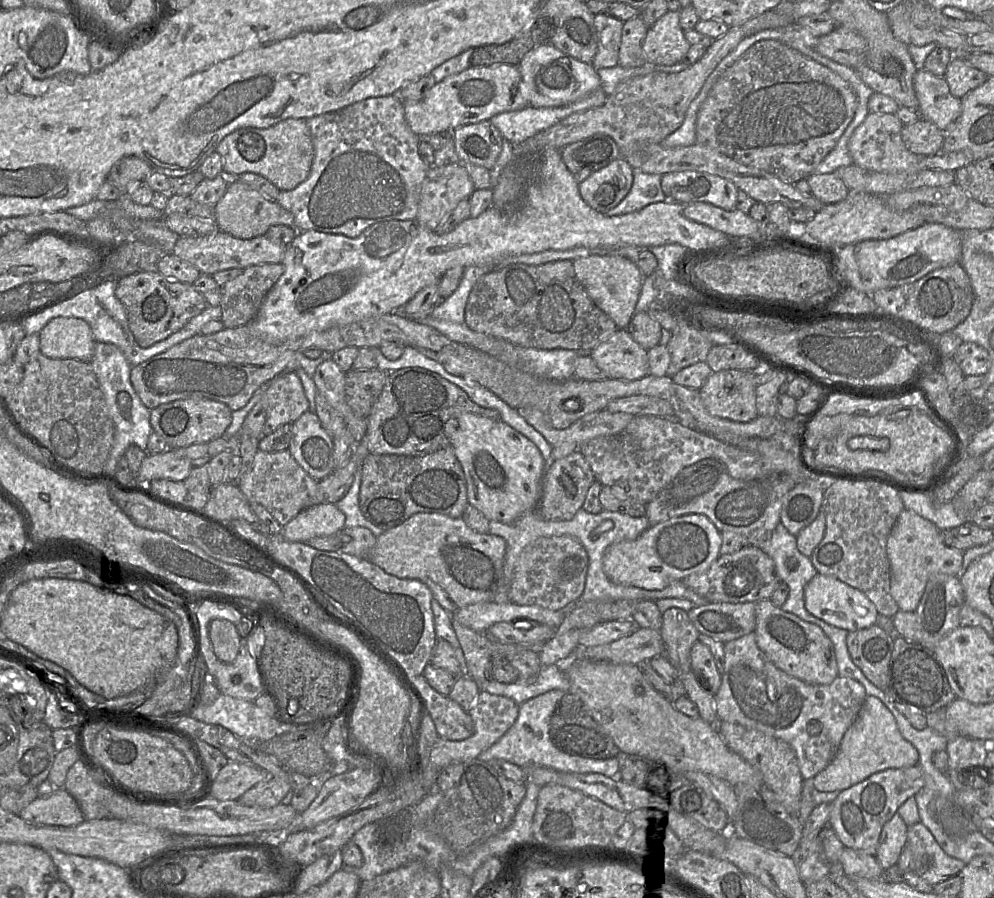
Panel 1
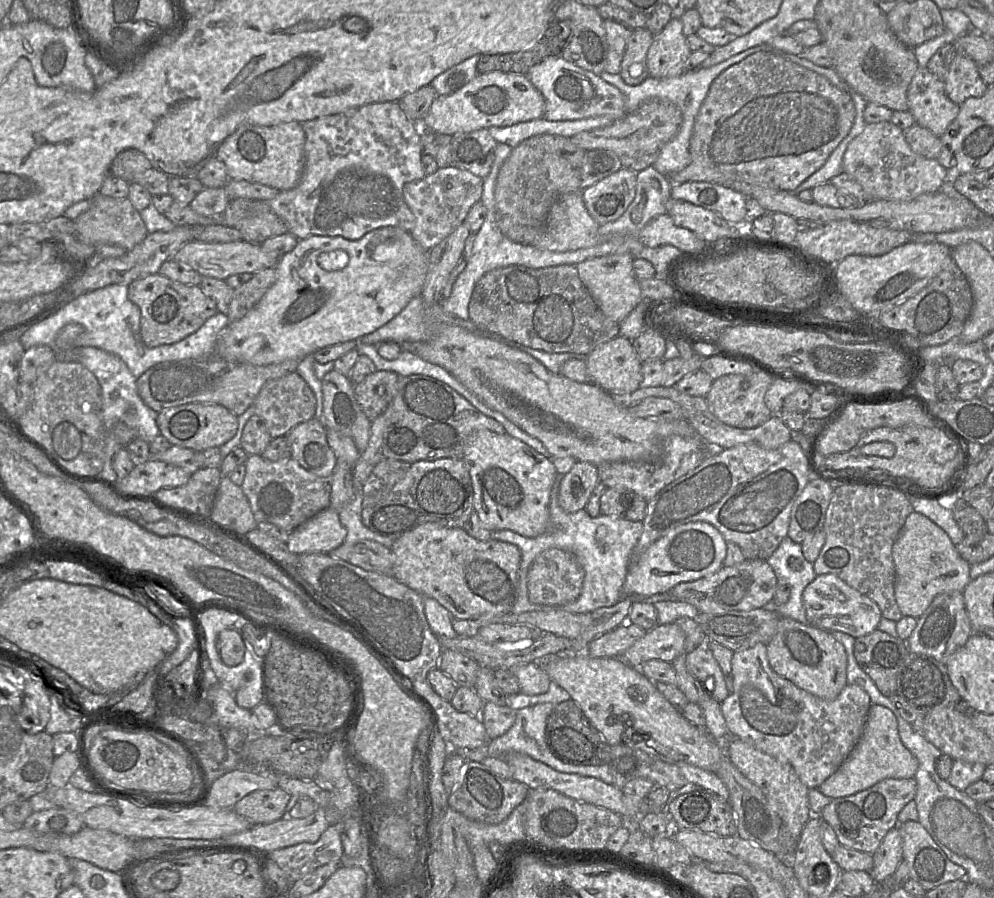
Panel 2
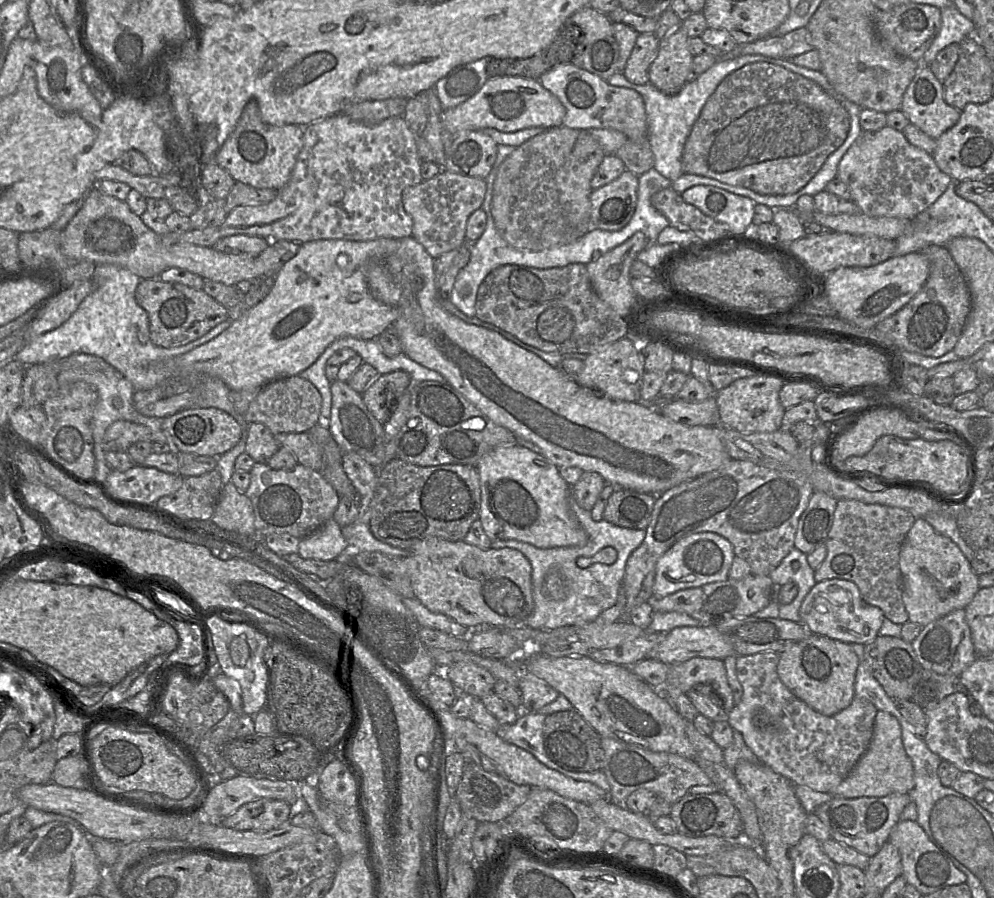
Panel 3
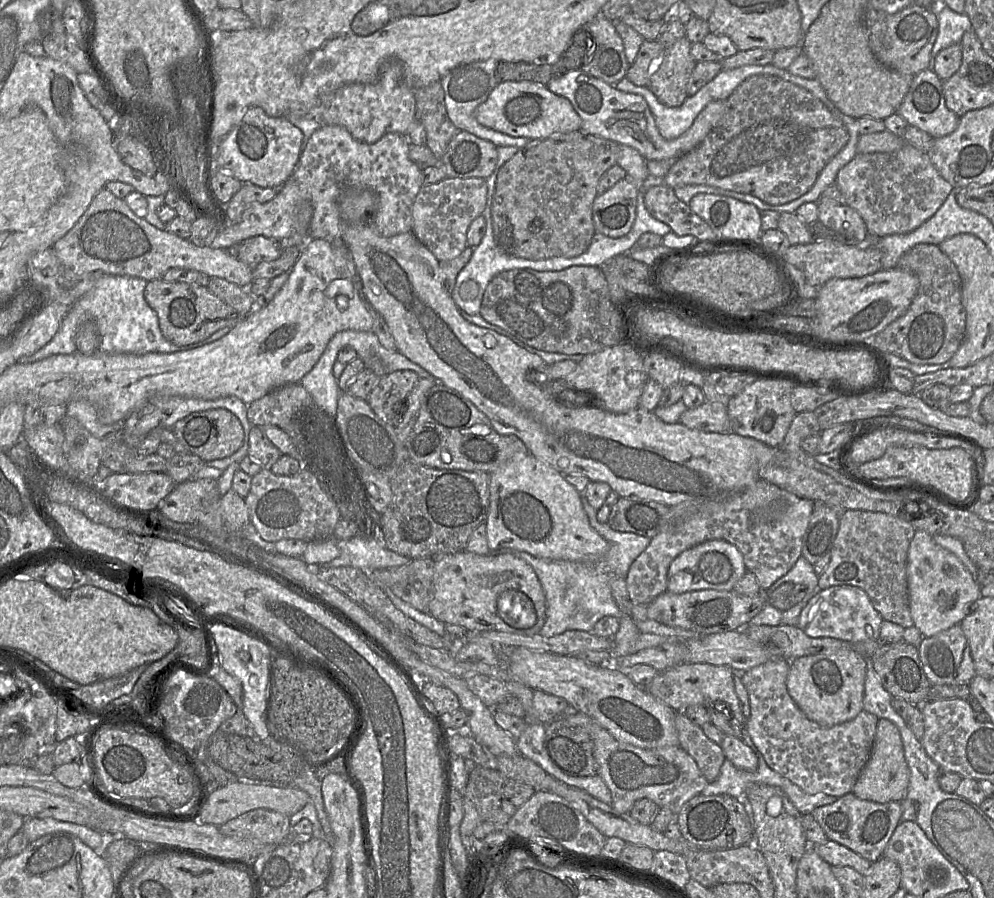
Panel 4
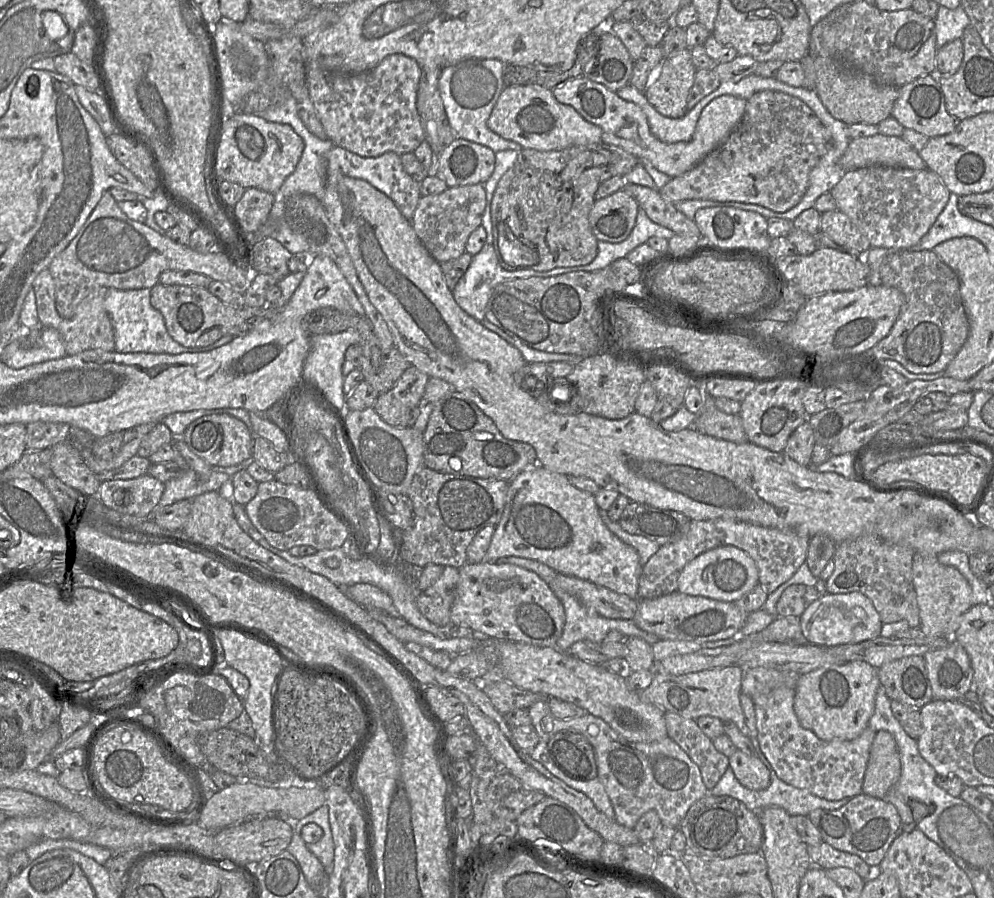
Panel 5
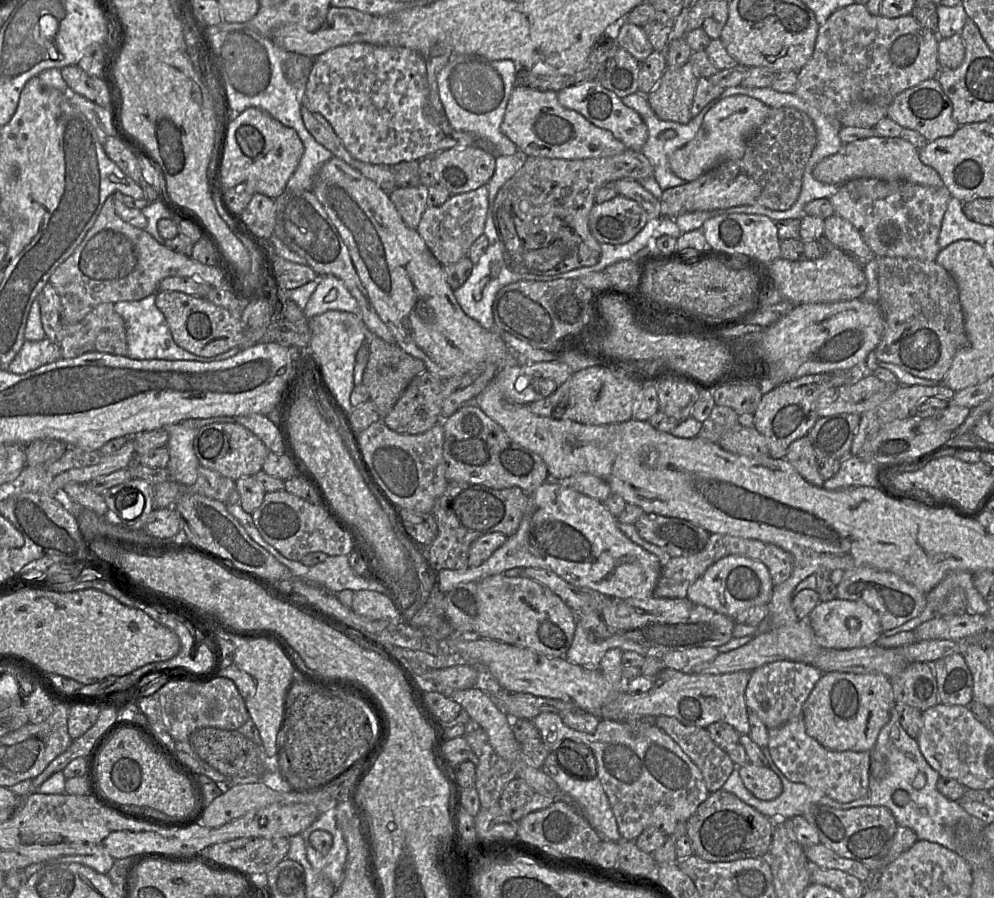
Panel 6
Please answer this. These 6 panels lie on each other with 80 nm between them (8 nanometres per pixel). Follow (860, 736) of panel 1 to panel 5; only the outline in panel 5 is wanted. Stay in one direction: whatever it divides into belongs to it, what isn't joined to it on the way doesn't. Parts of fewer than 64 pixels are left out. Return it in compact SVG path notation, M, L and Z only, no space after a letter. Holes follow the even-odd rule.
M878 731L870 748L862 793L882 800L899 781L900 775L901 763L895 740L889 732Z

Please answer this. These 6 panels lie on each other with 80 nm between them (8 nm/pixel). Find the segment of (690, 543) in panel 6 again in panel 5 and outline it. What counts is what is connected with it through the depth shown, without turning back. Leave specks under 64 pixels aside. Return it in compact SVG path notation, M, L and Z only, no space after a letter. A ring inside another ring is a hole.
M630 501L618 523L626 532L646 537L659 545L672 543L685 535L690 518L682 513Z

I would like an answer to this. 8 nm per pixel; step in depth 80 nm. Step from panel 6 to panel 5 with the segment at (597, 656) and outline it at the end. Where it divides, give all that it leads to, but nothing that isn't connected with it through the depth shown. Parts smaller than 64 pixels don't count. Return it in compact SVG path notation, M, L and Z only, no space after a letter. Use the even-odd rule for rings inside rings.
M553 590L553 593L565 610L563 633L556 644L556 649L563 653L568 653L570 646L577 641L601 643L611 630L617 630L627 638L642 638L651 647L659 639L653 634L647 634L633 621L622 622L620 619L599 615L564 590Z

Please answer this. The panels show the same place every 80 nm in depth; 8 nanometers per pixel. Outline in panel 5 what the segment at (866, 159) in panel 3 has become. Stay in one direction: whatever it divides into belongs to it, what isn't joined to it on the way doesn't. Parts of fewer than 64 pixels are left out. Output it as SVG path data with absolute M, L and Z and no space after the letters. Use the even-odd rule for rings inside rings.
M869 166L844 172L831 190L838 210L846 214L867 237L871 247L890 250L913 249L929 231L946 206L950 190L941 178L929 168L915 170L900 167Z

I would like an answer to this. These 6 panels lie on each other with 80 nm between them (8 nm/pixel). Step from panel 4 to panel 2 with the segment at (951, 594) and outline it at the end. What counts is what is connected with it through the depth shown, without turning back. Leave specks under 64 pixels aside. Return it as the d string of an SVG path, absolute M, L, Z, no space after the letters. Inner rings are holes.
M912 512L900 530L892 547L895 567L894 594L903 616L918 619L940 594L963 592L970 577L970 565L965 561L949 536L926 516Z

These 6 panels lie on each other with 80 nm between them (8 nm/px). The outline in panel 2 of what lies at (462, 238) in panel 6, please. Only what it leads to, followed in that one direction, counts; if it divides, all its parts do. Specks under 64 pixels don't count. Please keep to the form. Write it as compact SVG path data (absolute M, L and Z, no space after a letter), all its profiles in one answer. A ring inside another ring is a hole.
M455 166L439 168L423 179L407 183L403 195L415 216L415 225L411 232L413 238L425 250L430 250L449 237L465 222L471 207L481 201L483 184L483 178Z

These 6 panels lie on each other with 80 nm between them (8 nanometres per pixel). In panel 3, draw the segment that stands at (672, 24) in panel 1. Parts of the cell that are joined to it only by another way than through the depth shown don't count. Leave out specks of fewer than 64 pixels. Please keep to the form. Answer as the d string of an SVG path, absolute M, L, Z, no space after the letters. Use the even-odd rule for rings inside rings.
M681 25L659 42L656 58L649 68L649 82L666 95L675 95L689 81L694 55L689 49L689 37Z

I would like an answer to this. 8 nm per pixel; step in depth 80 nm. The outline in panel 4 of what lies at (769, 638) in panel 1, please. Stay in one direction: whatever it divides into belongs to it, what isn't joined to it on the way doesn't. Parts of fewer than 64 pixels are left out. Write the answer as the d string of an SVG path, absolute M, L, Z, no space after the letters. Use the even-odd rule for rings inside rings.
M851 648L819 652L789 662L788 693L800 711L821 727L830 728L854 719L863 709L867 663Z

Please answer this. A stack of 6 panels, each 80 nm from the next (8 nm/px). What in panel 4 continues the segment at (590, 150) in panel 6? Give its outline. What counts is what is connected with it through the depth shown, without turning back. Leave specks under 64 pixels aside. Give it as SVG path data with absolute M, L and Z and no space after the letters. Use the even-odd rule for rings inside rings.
M530 81L500 82L476 111L477 121L488 128L512 137L545 139L555 133L579 131L582 120L570 101L558 96L543 84Z

